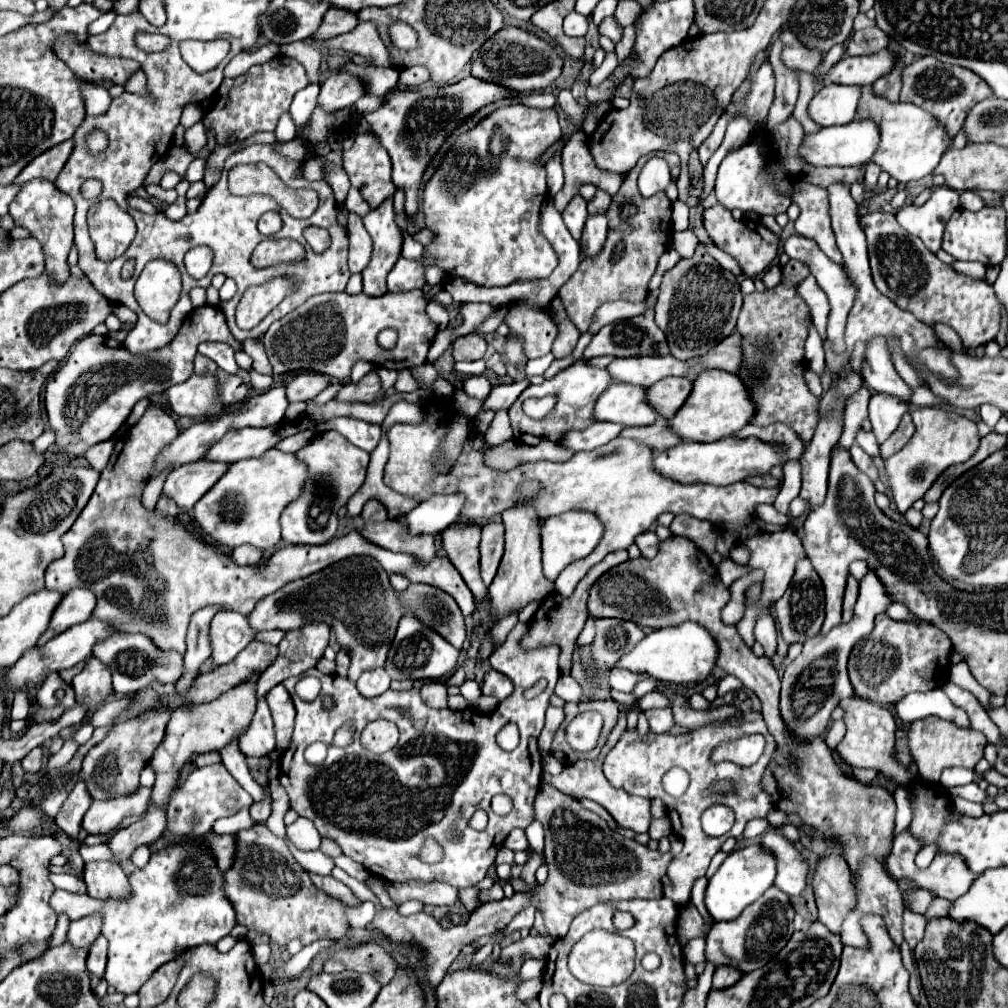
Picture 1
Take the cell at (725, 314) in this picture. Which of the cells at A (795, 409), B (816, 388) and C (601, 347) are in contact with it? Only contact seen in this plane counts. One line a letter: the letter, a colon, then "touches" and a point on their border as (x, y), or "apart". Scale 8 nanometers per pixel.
A: touches (739, 313)
B: apart
C: touches (660, 327)

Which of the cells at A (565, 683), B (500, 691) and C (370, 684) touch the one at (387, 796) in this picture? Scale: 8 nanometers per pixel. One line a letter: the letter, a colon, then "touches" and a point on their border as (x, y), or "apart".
A: touches (556, 683)
B: touches (508, 678)
C: touches (367, 696)

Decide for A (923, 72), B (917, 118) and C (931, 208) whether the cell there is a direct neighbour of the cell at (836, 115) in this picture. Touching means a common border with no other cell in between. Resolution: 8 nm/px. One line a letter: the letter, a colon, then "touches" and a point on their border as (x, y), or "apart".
A: apart
B: touches (858, 102)
C: apart

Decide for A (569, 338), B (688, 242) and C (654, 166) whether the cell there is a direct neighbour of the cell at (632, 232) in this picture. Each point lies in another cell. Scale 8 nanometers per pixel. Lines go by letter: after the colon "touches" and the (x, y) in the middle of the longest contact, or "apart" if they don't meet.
A: touches (568, 315)
B: touches (669, 239)
C: touches (658, 191)

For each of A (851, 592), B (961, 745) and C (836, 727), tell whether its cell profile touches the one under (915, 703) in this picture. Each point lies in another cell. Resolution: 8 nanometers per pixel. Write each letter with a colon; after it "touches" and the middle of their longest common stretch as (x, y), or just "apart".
A: apart
B: touches (941, 719)
C: apart

